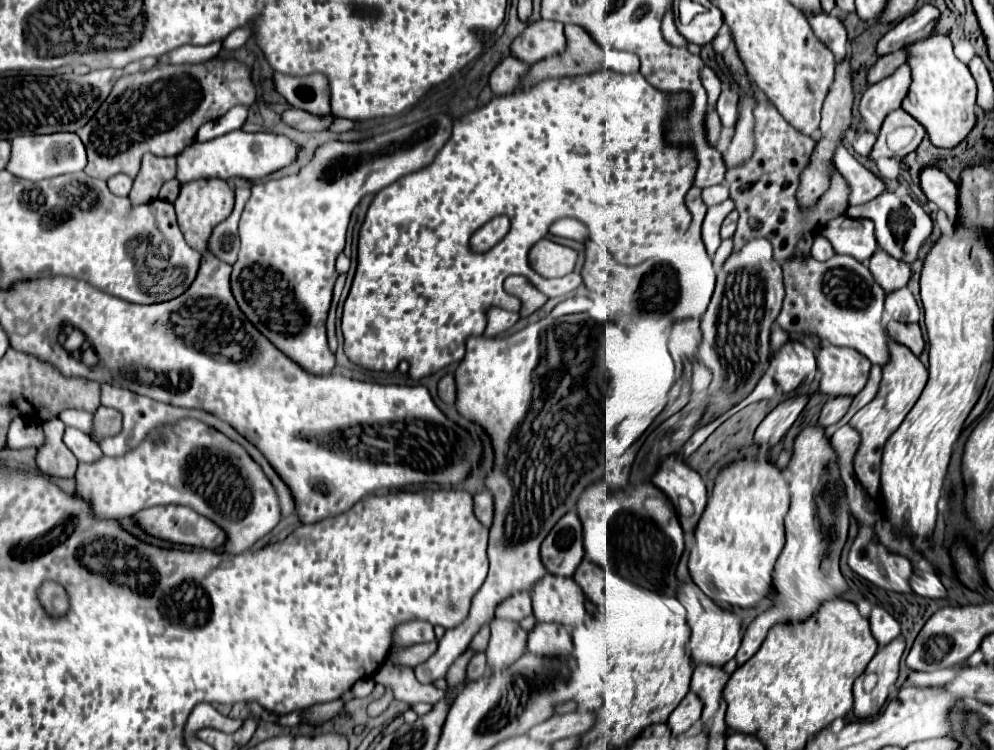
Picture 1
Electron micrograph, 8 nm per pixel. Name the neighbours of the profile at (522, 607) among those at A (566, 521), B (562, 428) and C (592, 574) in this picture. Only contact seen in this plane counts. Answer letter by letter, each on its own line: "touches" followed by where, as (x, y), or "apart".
A: apart
B: touches (507, 598)
C: apart

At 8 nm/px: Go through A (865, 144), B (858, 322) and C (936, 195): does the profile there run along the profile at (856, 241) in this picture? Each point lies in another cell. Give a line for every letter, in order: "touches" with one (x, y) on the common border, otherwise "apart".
A: apart
B: touches (851, 257)
C: apart

